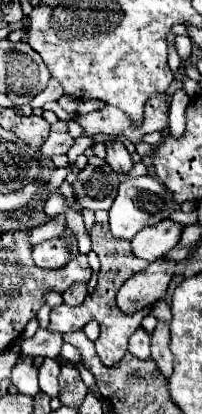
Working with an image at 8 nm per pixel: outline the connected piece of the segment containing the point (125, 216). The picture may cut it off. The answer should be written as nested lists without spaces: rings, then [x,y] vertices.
[[[128,177],[126,181],[120,183],[118,187],[118,195],[110,207],[110,231],[116,239],[124,239],[124,241],[132,241],[132,237],[148,227],[148,225],[156,225],[162,219],[170,217],[172,211],[176,211],[176,203],[174,199],[170,199],[170,191],[166,193],[166,187],[162,187],[162,183],[158,183],[158,179],[154,177],[138,177],[132,179]]]

